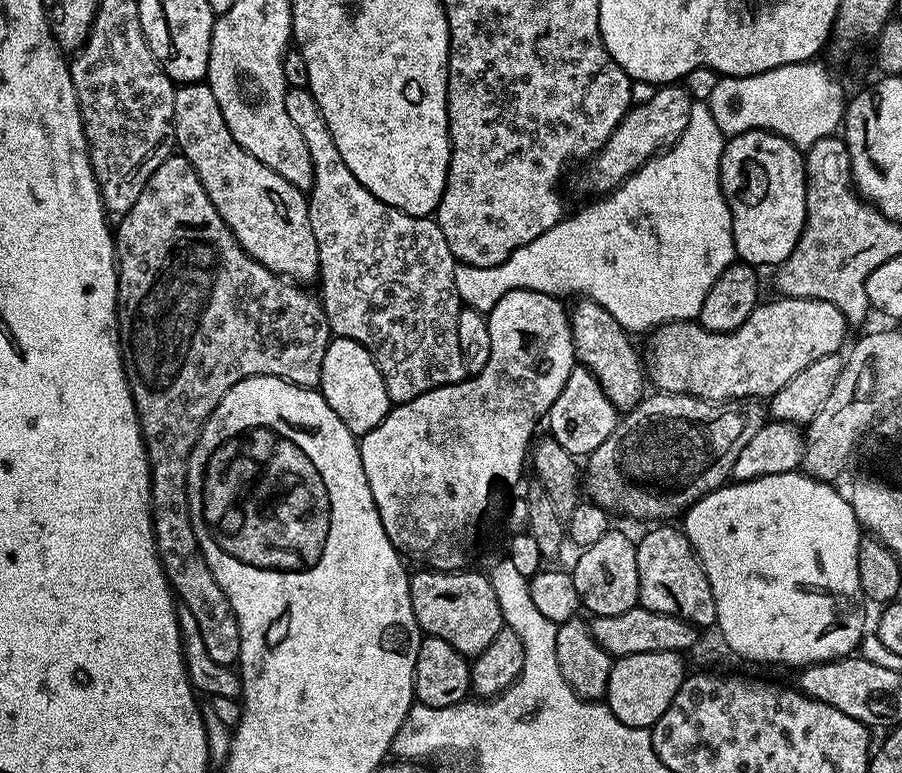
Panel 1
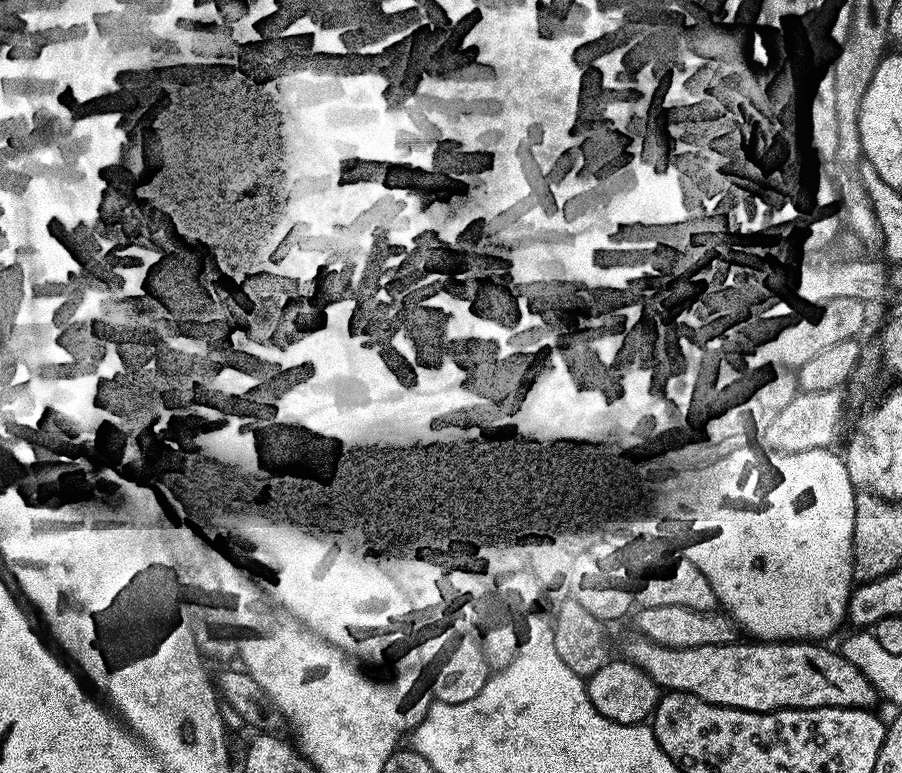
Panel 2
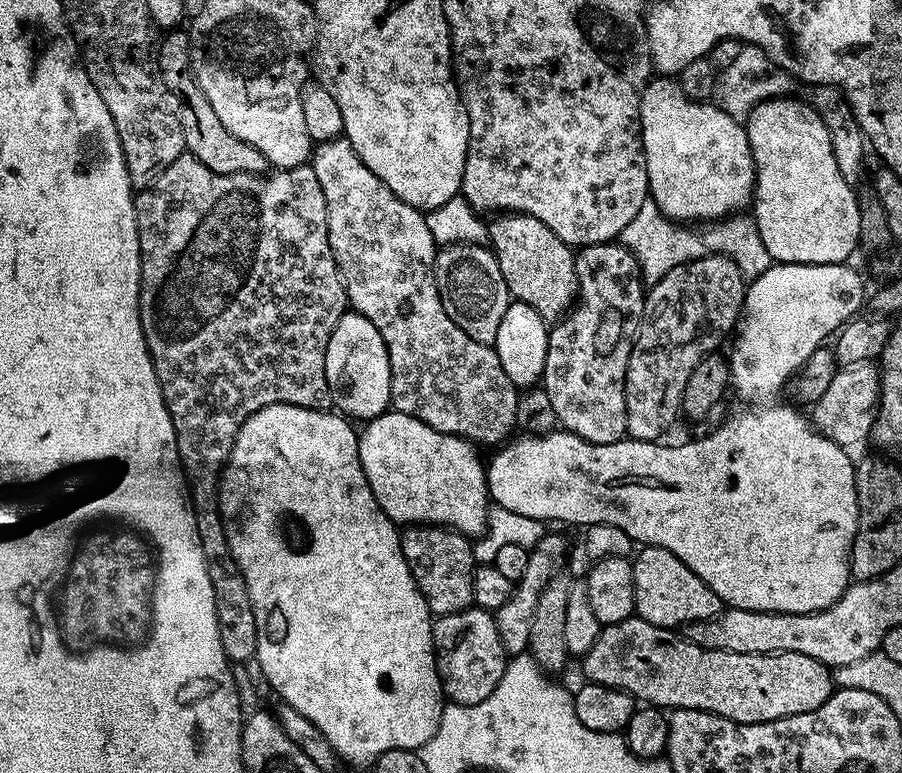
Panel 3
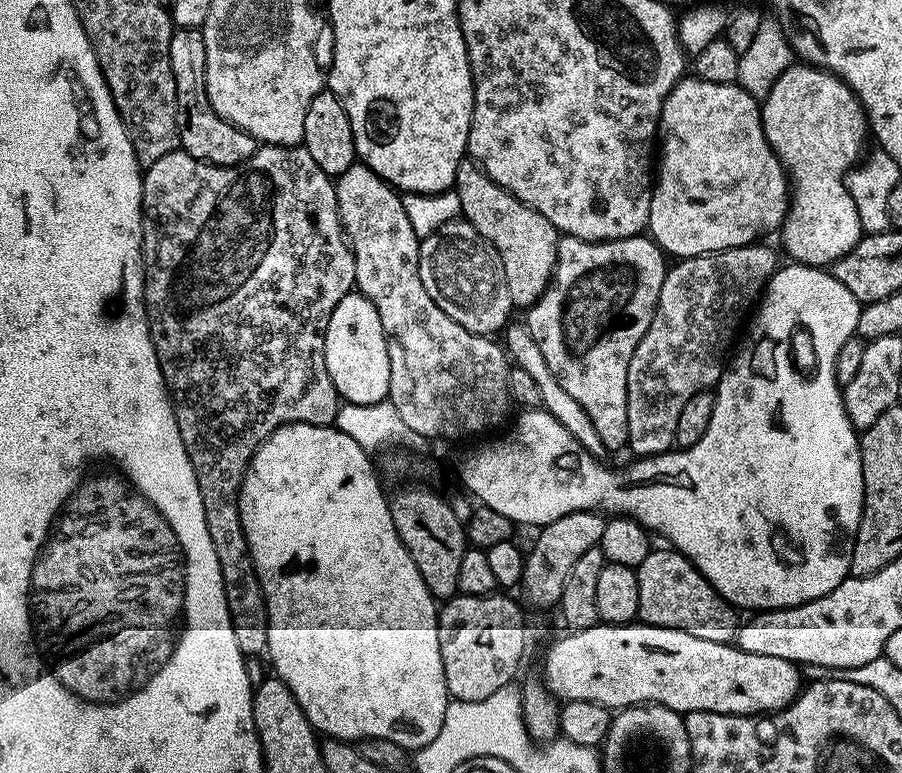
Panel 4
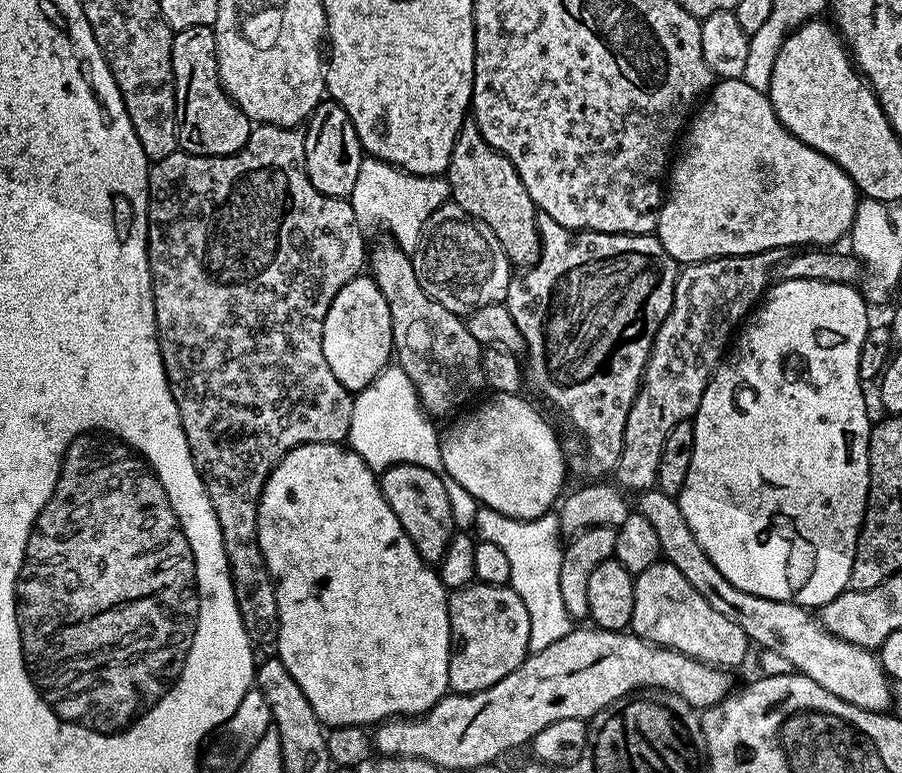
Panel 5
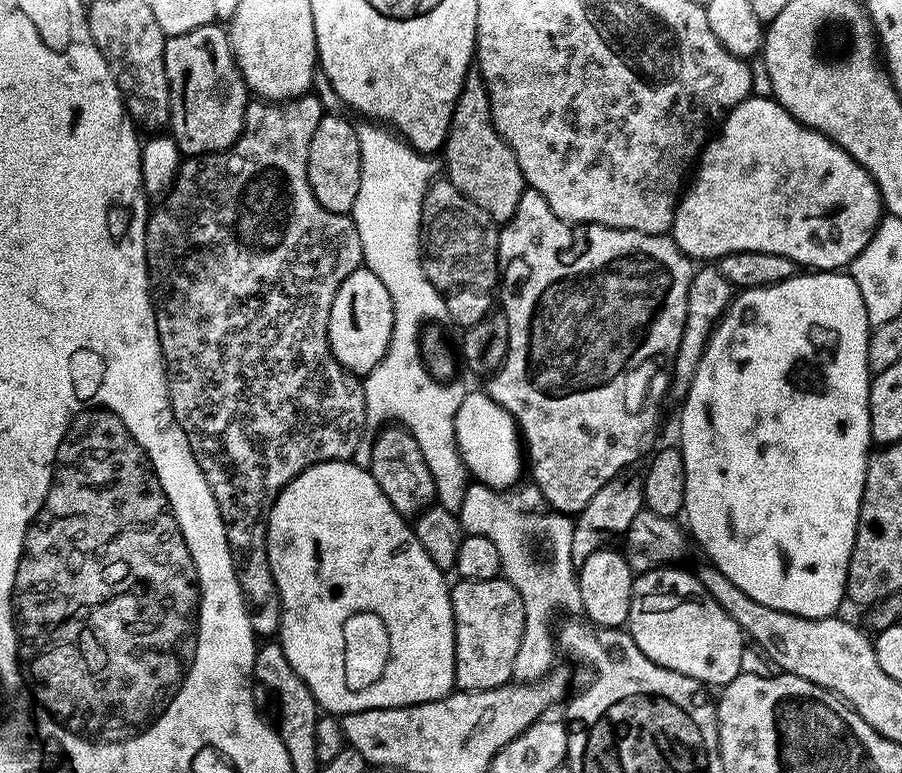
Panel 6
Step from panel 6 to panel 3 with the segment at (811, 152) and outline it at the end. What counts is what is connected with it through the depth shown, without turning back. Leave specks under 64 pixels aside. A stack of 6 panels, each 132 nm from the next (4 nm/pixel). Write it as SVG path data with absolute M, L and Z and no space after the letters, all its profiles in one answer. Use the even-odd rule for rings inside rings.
M660 74L648 81L646 90L642 94L640 103L640 137L642 146L646 154L646 174L648 175L648 194L651 203L658 206L658 210L667 220L677 222L696 222L692 220L704 220L700 222L715 222L725 219L733 214L740 214L745 211L744 208L753 203L754 189L756 186L756 164L752 161L752 151L748 141L748 129L743 123L740 124L733 113L728 112L723 106L716 102L706 100L695 100L693 96L688 96L686 90L680 85L679 79L673 78L668 74Z

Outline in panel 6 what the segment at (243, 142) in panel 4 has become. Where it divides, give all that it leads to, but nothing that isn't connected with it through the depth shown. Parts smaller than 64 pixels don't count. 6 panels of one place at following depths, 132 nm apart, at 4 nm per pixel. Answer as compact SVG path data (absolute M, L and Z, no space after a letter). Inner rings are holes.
M213 22L206 26L198 26L198 30L190 30L186 34L167 37L164 41L164 61L166 78L170 82L170 135L180 147L181 153L185 157L205 156L208 152L225 152L231 148L236 139L244 133L244 119L250 103L250 93L232 53L227 27Z

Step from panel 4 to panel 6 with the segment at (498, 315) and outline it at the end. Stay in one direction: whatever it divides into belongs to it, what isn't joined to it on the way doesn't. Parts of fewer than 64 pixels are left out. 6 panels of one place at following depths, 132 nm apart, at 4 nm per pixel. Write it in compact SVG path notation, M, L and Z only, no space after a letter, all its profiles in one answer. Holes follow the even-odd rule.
M437 178L426 190L422 222L422 270L426 278L442 292L453 291L457 287L478 288L489 291L501 279L502 261L498 242L500 228L497 221L474 206L466 194L462 194L447 178Z

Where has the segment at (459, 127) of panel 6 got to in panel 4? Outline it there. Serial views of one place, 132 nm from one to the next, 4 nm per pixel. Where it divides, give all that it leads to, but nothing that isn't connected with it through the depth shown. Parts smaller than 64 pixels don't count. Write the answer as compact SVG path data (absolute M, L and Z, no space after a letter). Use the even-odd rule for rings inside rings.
M471 159L461 160L456 171L454 190L460 199L460 216L485 236L498 250L502 258L502 270L506 270L506 288L517 309L531 308L548 288L556 265L558 233L553 224L538 210L523 204L514 194L499 188Z

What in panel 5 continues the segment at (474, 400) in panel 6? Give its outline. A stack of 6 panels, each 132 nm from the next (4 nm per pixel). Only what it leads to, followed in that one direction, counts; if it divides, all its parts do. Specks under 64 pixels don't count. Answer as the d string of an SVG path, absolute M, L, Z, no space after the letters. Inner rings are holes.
M492 394L485 404L480 404L465 420L452 424L448 429L443 429L440 438L442 462L444 463L443 475L454 478L458 486L462 486L474 497L477 505L494 510L503 516L515 520L537 520L545 515L552 503L557 503L556 480L560 468L544 456L541 460L532 460L532 452L552 452L556 448L556 432L548 425L548 420L528 400L523 400L523 395Z

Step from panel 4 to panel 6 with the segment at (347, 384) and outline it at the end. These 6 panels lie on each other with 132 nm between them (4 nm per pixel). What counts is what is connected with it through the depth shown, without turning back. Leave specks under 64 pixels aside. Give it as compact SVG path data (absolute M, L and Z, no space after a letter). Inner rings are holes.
M361 266L336 292L334 306L330 306L328 341L334 358L348 372L363 378L388 352L394 330L394 306L382 281L368 268Z

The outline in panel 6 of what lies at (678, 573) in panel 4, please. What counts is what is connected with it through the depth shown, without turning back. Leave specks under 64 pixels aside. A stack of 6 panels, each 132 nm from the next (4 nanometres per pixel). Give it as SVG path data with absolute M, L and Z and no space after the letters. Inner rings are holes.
M655 568L633 579L626 631L650 662L686 674L686 678L694 678L705 686L723 686L745 667L746 637L738 622L710 596L700 579L682 569Z

